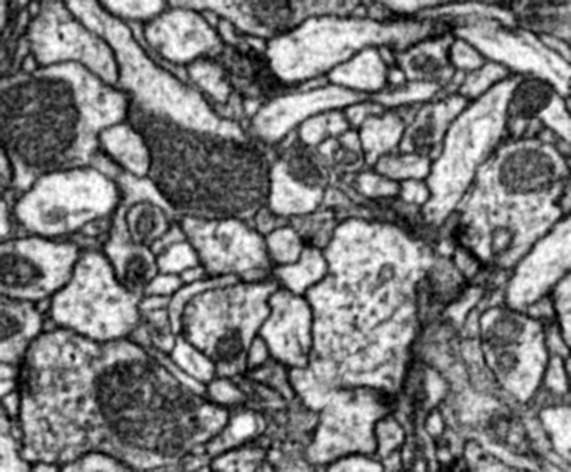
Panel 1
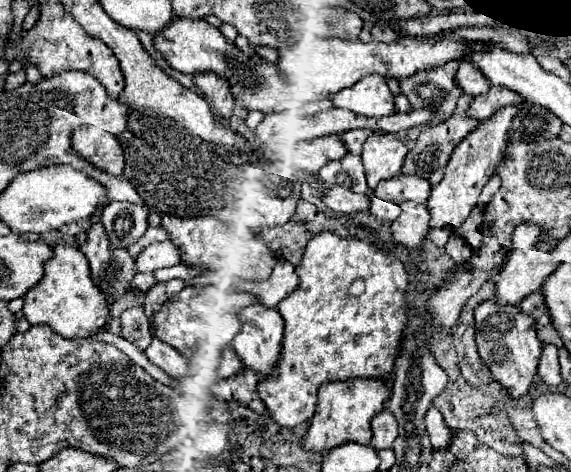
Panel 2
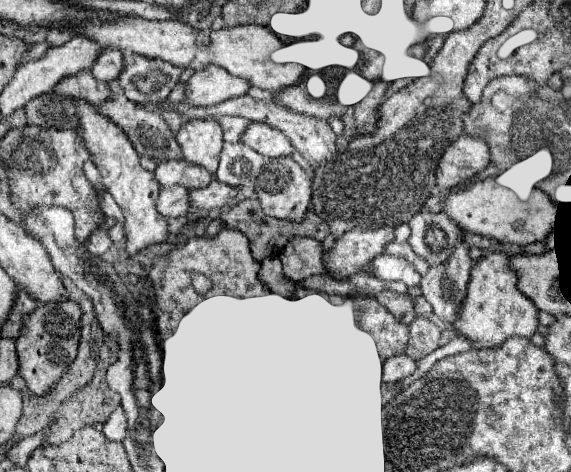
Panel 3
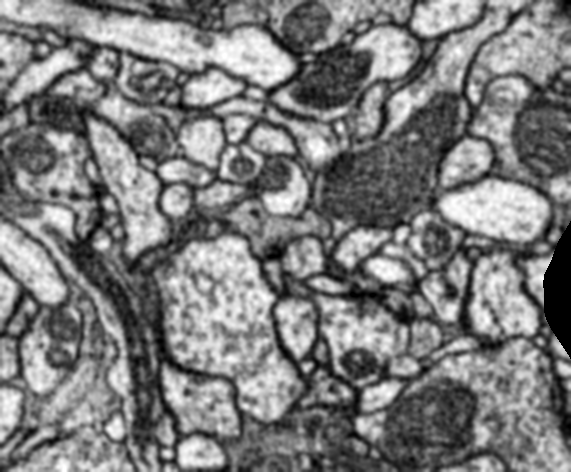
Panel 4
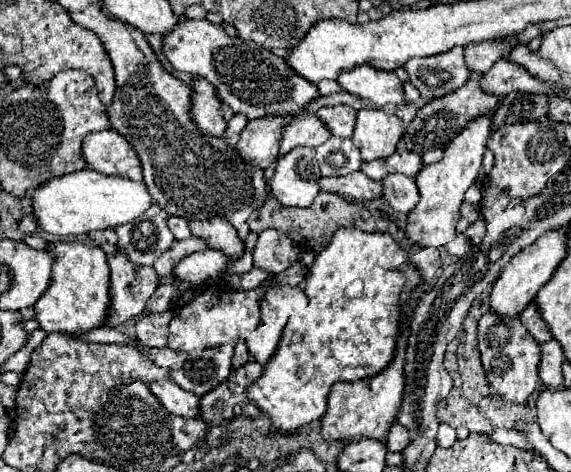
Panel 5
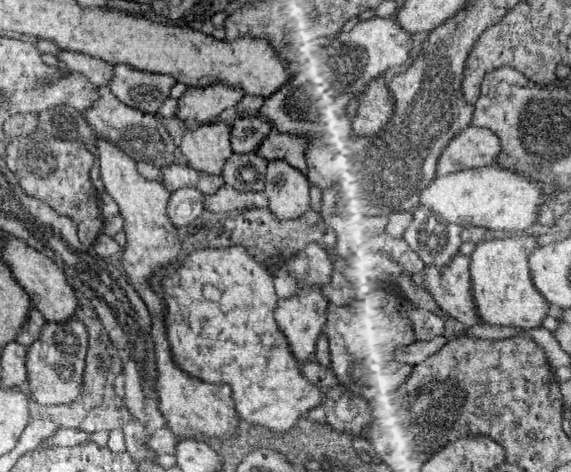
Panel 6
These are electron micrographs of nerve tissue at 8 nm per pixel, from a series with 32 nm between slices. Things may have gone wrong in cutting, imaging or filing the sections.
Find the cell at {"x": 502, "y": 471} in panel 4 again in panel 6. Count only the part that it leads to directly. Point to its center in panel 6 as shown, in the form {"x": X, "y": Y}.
{"x": 463, "y": 465}

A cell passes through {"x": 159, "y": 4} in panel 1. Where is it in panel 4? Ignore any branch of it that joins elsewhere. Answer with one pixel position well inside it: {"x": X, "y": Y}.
{"x": 454, "y": 6}

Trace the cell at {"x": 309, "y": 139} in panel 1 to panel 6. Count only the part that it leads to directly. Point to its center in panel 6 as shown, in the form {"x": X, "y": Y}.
{"x": 278, "y": 146}

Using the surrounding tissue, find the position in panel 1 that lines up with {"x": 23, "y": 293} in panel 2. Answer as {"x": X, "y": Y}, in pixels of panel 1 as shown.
{"x": 46, "y": 294}

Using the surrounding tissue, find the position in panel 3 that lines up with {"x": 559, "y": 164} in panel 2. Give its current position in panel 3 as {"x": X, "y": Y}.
{"x": 24, "y": 151}

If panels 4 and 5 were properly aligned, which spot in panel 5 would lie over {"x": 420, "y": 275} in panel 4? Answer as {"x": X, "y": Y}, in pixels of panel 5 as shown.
{"x": 160, "y": 269}

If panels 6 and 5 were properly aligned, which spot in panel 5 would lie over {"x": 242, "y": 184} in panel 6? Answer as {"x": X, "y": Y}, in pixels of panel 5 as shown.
{"x": 341, "y": 169}

